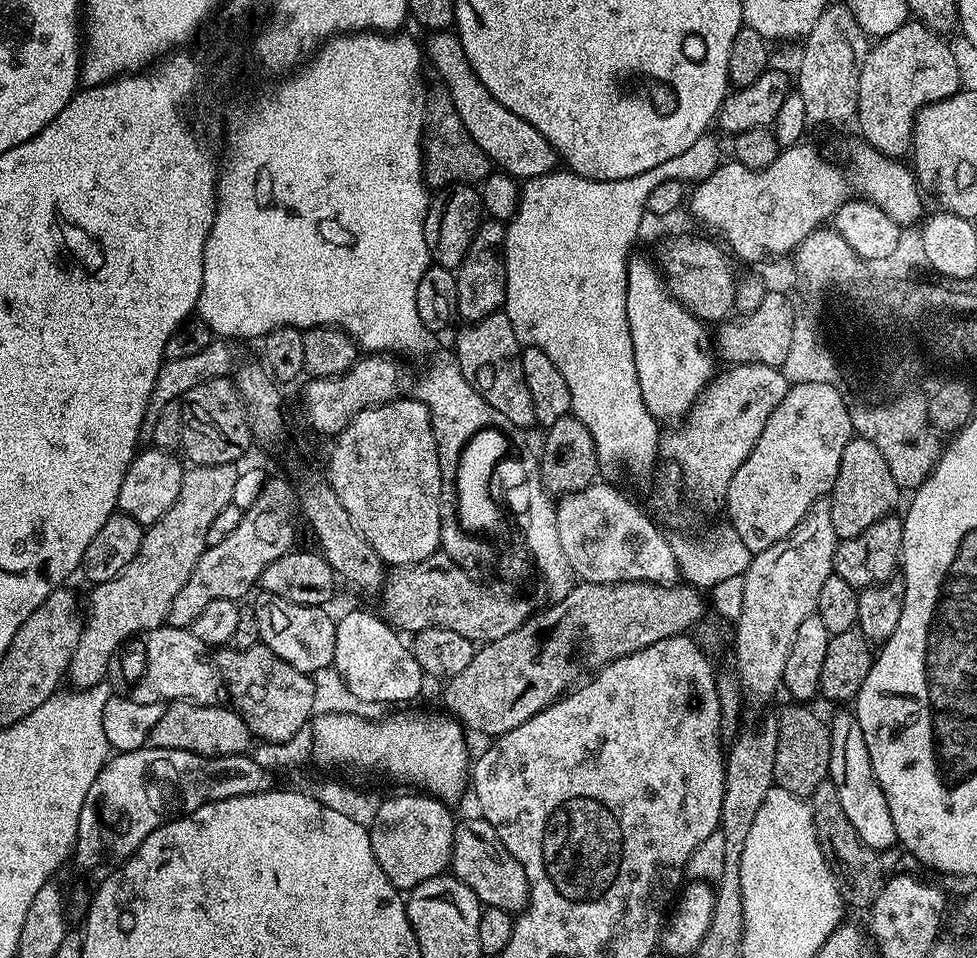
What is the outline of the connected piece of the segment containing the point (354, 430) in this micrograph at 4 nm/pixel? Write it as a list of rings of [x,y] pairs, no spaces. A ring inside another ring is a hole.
[[[401,398],[392,400],[388,404],[375,404],[372,408],[362,410],[335,437],[336,445],[332,448],[332,461],[326,464],[326,475],[331,483],[334,494],[338,494],[338,502],[346,506],[346,514],[350,514],[350,522],[370,542],[370,546],[377,552],[385,565],[407,566],[417,564],[430,558],[440,546],[440,507],[442,506],[442,466],[438,456],[438,446],[434,438],[434,421],[430,418],[430,410],[421,400],[415,398]]]

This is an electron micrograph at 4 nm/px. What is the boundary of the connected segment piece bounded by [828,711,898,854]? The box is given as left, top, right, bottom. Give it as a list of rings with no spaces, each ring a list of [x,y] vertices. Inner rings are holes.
[[[851,711],[840,712],[830,720],[832,741],[830,742],[830,770],[828,780],[838,794],[842,814],[854,830],[854,834],[868,848],[877,854],[884,854],[887,848],[896,848],[898,841],[894,830],[894,818],[890,818],[890,806],[886,806],[886,794],[874,778],[870,756],[862,738],[855,715]]]

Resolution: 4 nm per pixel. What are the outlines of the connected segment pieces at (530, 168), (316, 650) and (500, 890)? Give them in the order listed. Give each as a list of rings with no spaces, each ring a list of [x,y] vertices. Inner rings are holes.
[[[445,30],[434,32],[427,37],[426,56],[432,59],[432,64],[436,67],[439,79],[447,88],[454,106],[458,110],[458,118],[462,118],[462,126],[478,142],[478,146],[487,154],[489,161],[499,171],[509,174],[517,181],[533,180],[539,176],[551,176],[558,168],[558,153],[554,146],[530,122],[518,118],[506,106],[498,102],[482,86],[482,82],[474,74],[466,54],[462,50],[462,42],[455,31]]]
[[[261,591],[259,595],[254,601],[254,607],[258,618],[260,643],[278,654],[282,662],[290,662],[290,666],[309,674],[317,674],[316,672],[332,664],[336,620],[330,613],[324,612],[328,610],[286,602],[286,598],[278,598],[266,591]]]
[[[481,816],[462,820],[457,825],[450,868],[456,879],[474,890],[475,896],[485,907],[516,914],[528,905],[529,882],[521,864],[503,846],[494,826]]]

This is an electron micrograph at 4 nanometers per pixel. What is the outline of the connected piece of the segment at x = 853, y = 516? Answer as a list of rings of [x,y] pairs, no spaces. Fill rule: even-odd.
[[[856,436],[842,450],[842,462],[838,466],[838,478],[832,483],[830,499],[830,518],[834,530],[840,540],[849,540],[862,534],[874,522],[884,516],[891,516],[897,511],[896,503],[902,496],[902,490],[894,482],[894,474],[890,474],[890,466],[886,466],[886,458],[882,458],[882,450],[874,446],[874,442],[866,442],[866,438]]]

